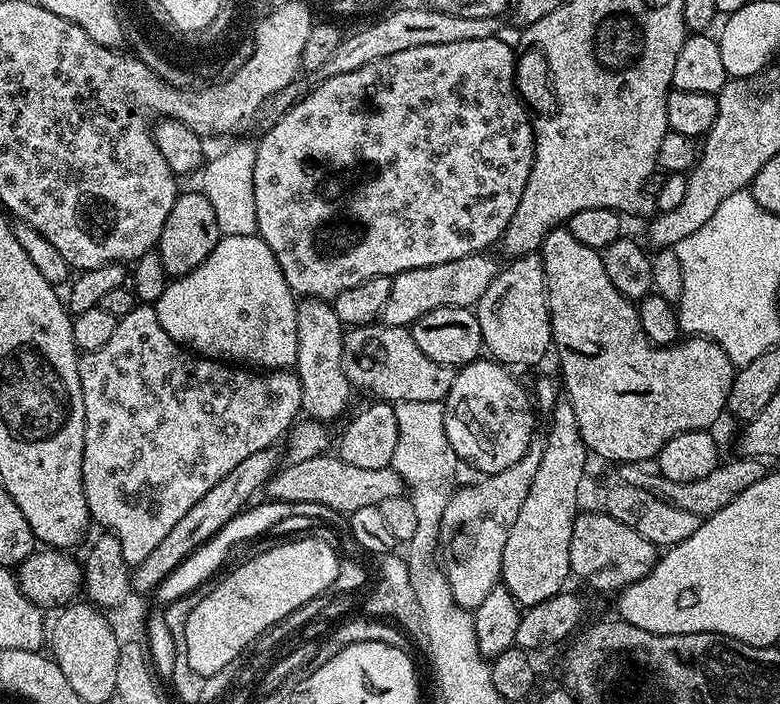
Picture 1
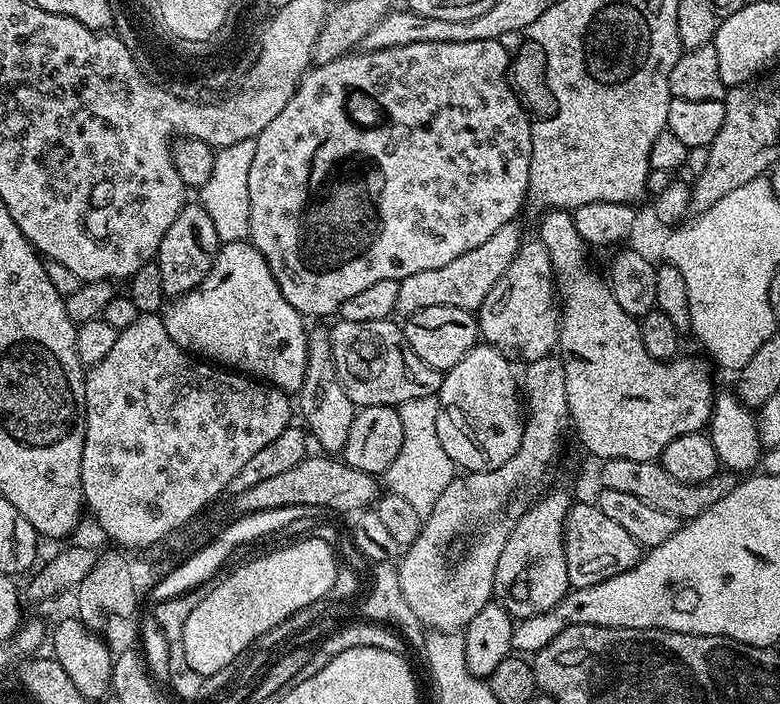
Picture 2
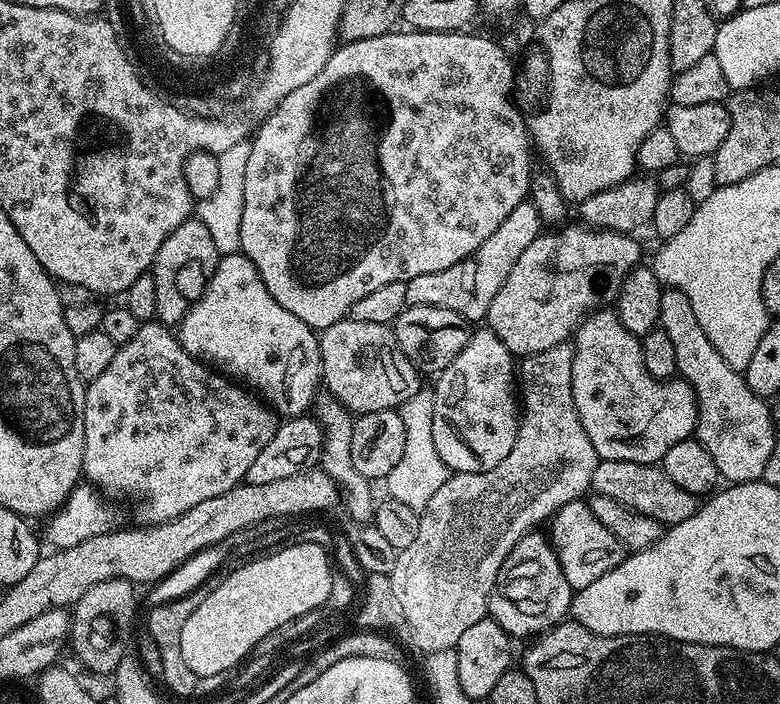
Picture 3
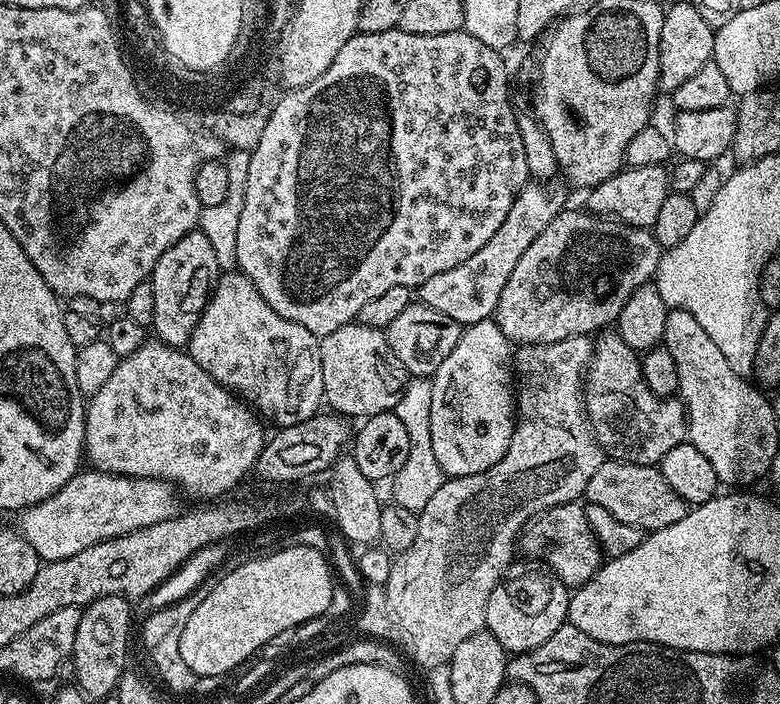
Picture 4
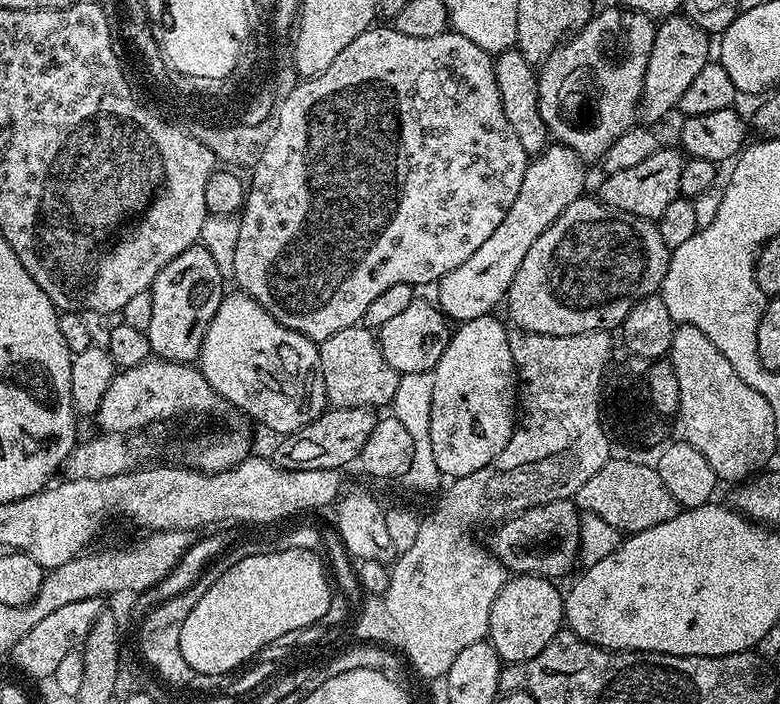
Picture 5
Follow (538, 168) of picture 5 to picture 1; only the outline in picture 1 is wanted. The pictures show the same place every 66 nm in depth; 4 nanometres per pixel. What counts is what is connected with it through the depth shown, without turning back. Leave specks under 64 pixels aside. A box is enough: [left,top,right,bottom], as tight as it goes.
[382,254,498,328]

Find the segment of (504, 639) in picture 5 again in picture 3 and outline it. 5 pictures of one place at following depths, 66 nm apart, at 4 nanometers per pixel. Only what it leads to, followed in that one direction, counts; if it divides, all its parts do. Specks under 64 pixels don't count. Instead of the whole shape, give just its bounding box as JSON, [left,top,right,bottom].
[488,530,574,638]

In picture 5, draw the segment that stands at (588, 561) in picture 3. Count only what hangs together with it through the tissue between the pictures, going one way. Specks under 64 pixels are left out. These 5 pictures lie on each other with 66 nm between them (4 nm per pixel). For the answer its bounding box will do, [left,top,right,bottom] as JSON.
[490,499,580,578]

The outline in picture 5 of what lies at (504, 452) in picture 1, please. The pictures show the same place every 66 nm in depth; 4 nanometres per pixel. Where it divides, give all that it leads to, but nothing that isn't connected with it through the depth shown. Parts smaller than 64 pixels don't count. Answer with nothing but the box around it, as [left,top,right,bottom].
[430,314,518,478]

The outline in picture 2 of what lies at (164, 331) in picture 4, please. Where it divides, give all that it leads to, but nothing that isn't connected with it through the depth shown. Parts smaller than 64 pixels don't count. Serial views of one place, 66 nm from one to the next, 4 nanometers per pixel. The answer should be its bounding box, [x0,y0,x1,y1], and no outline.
[154,202,220,298]

